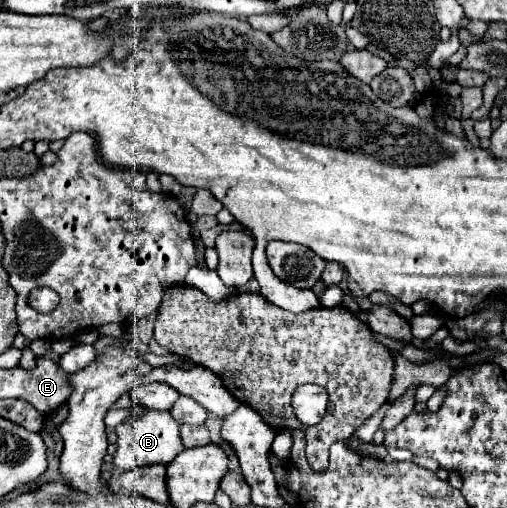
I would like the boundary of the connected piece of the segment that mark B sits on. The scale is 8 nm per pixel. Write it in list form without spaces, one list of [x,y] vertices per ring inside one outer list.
[[[145,410],[145,414],[131,416],[129,420],[121,422],[115,428],[115,432],[117,432],[117,450],[113,456],[113,464],[119,470],[133,470],[151,464],[167,464],[179,452],[183,452],[183,442],[179,438],[179,424],[173,420],[169,412]]]

